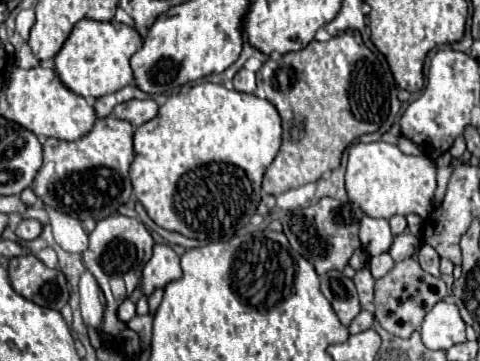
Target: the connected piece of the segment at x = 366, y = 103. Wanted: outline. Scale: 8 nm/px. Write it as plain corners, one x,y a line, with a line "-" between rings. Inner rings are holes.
355,30
333,36
329,42
313,40
299,52
269,58
257,72
255,94
269,100
279,110
279,116
283,120
281,150
263,178
263,190
273,196
279,196
307,182
317,182
323,172
339,168
343,150
361,134
371,134
379,130
389,114
389,84
385,80
383,66
379,58
363,44
361,34

